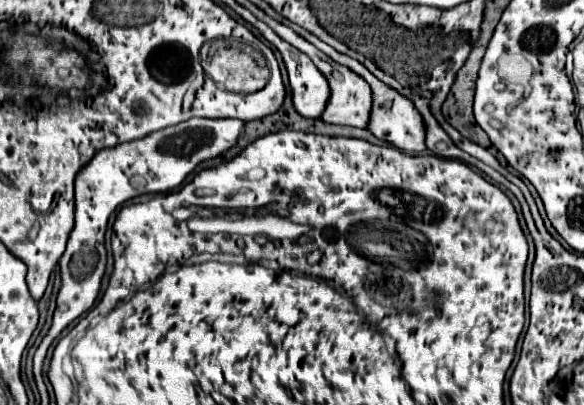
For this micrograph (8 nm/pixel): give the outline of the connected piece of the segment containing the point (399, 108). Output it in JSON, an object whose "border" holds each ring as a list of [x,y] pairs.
{"border":[[[346,57],[344,65],[348,69],[352,69],[354,73],[358,73],[372,89],[372,107],[370,107],[368,131],[376,139],[382,139],[382,141],[398,147],[400,151],[406,151],[406,153],[422,153],[422,151],[426,151],[426,145],[424,145],[424,123],[422,123],[422,117],[416,111],[414,103],[408,101],[406,97],[402,97],[400,93],[394,93],[394,89],[390,89],[388,85],[382,85],[382,81],[378,81],[374,75],[370,75],[368,69],[364,65],[356,63],[354,59]]]}

